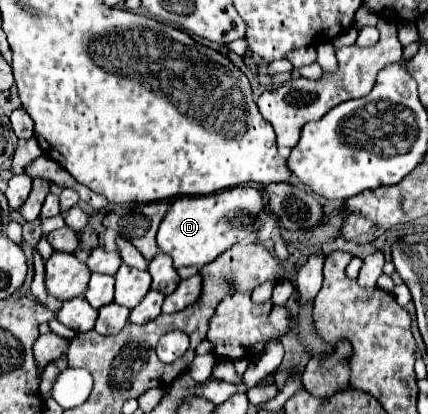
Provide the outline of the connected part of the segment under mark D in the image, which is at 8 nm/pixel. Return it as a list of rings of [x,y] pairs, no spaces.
[[[233,187],[205,196],[179,196],[159,225],[157,245],[163,253],[171,255],[175,269],[185,265],[203,267],[227,251],[233,243],[245,243],[253,237],[255,215],[261,209],[261,203],[261,191],[255,191],[253,187]]]

